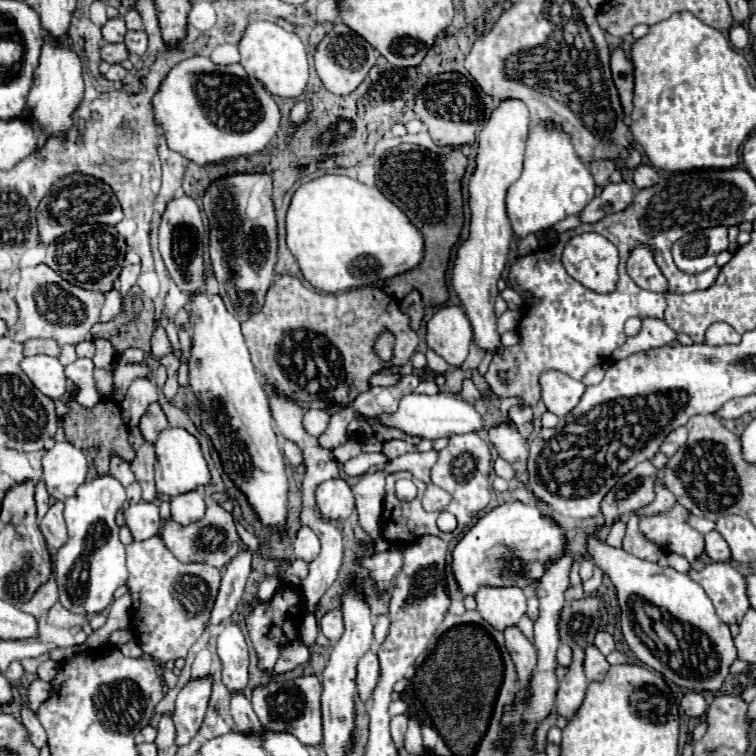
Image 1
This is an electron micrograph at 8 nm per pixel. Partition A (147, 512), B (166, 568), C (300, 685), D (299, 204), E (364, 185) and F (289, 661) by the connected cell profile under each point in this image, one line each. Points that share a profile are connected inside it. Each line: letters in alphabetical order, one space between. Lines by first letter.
A
B
C
D E
F

